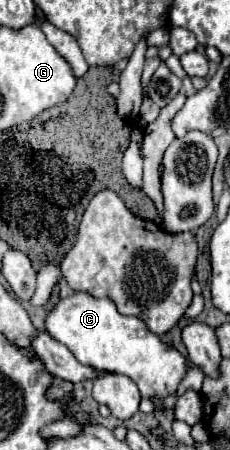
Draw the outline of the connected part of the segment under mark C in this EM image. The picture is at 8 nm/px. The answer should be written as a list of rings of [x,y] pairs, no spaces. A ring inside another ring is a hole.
[[[73,292],[59,300],[45,318],[45,330],[51,338],[65,344],[81,364],[129,376],[145,398],[173,394],[187,372],[185,358],[177,350],[167,348],[143,320],[119,314],[111,300],[93,298],[89,292]]]

